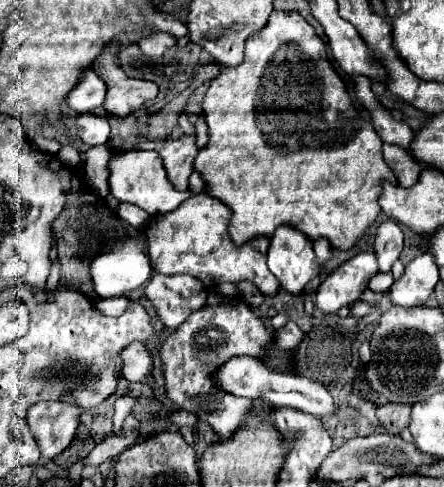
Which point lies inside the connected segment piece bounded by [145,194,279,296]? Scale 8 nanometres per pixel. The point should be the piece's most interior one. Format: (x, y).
(193, 239)

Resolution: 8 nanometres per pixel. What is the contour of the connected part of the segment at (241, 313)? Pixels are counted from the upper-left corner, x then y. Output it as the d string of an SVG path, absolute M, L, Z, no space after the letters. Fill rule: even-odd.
M229 300L221 302L217 307L205 305L193 312L161 346L167 396L177 404L177 408L193 412L199 420L207 422L221 438L227 438L237 428L243 414L249 410L251 400L223 394L211 382L211 374L231 356L245 354L261 358L263 346L271 338L273 334L269 334L263 322L244 301Z

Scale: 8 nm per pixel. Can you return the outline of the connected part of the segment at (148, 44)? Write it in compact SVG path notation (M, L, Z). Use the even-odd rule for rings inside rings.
M159 32L159 34L149 34L149 36L141 38L137 44L141 46L145 56L149 56L149 58L161 58L171 46L175 46L175 42L177 40L173 36Z

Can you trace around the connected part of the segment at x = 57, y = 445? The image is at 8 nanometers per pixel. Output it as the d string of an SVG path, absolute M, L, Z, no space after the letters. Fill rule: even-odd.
M51 402L37 404L29 410L27 422L35 436L43 460L53 460L71 444L81 412L73 406Z

